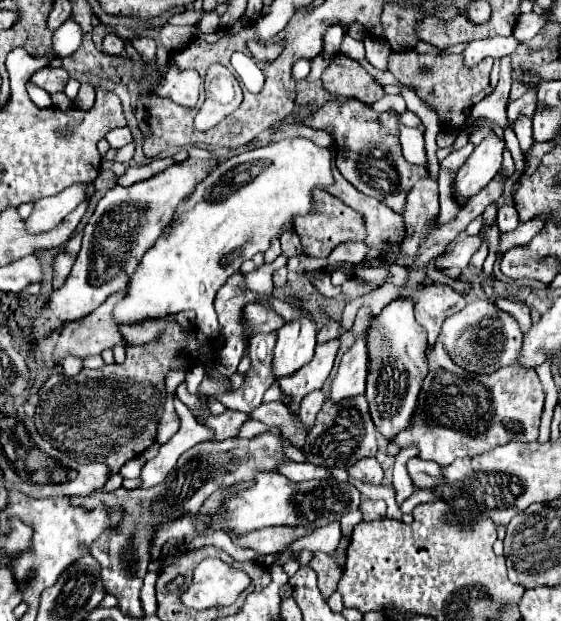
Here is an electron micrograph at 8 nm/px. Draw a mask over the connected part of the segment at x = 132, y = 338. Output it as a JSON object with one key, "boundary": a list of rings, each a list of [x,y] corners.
{"boundary":[[[166,317],[166,319],[158,319],[158,321],[148,321],[148,323],[142,323],[142,325],[124,325],[122,327],[124,343],[138,345],[138,343],[152,341],[172,321],[174,321],[174,317]]]}

